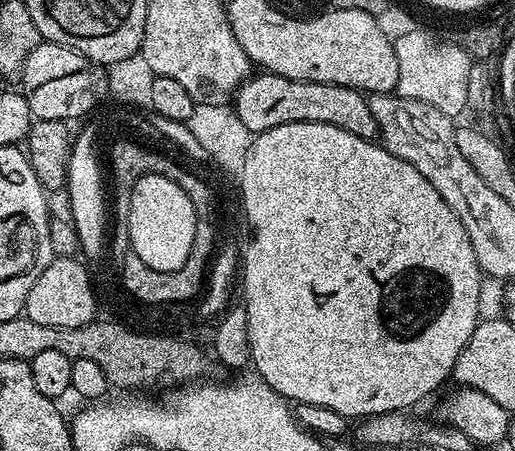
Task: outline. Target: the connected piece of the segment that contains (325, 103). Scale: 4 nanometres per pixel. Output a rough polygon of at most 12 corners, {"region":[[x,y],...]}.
{"region":[[260,72],[234,95],[252,136],[313,122],[377,133],[353,86]]}

